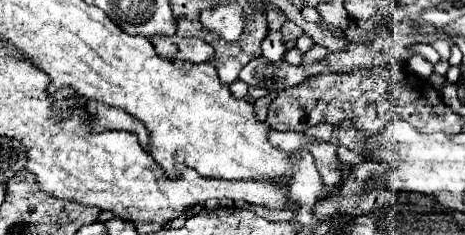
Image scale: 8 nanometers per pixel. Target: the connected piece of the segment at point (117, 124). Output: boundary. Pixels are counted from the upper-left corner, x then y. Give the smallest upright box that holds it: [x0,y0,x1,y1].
[91,105,152,153]

